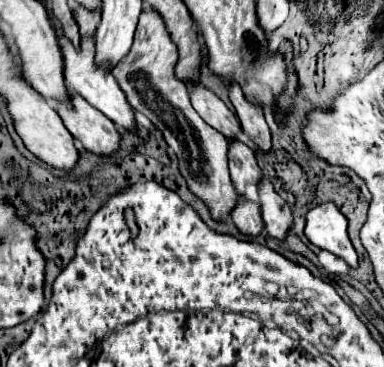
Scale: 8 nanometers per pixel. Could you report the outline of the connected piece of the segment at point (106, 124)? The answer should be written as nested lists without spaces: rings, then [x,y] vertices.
[[[70,93],[70,97],[72,109],[56,107],[56,111],[72,137],[94,155],[114,155],[120,147],[120,133],[114,123],[76,93]]]

